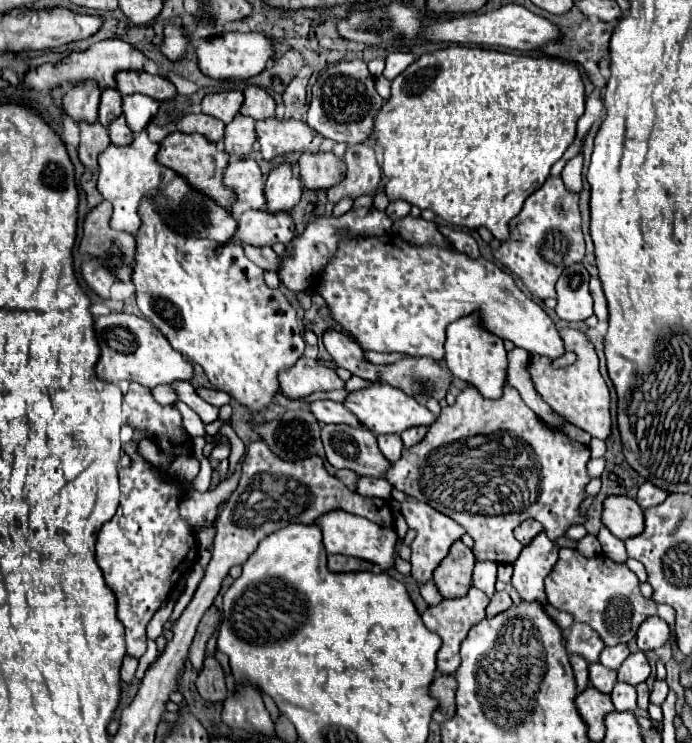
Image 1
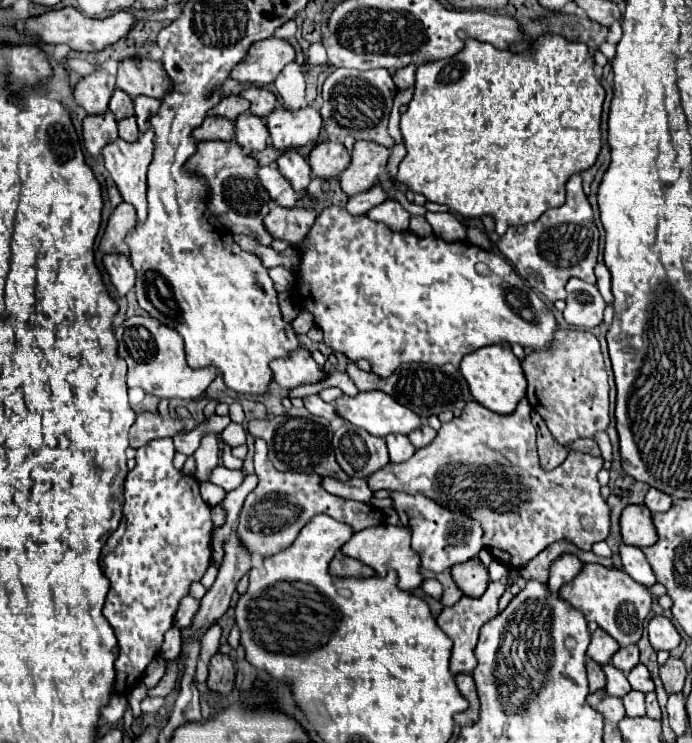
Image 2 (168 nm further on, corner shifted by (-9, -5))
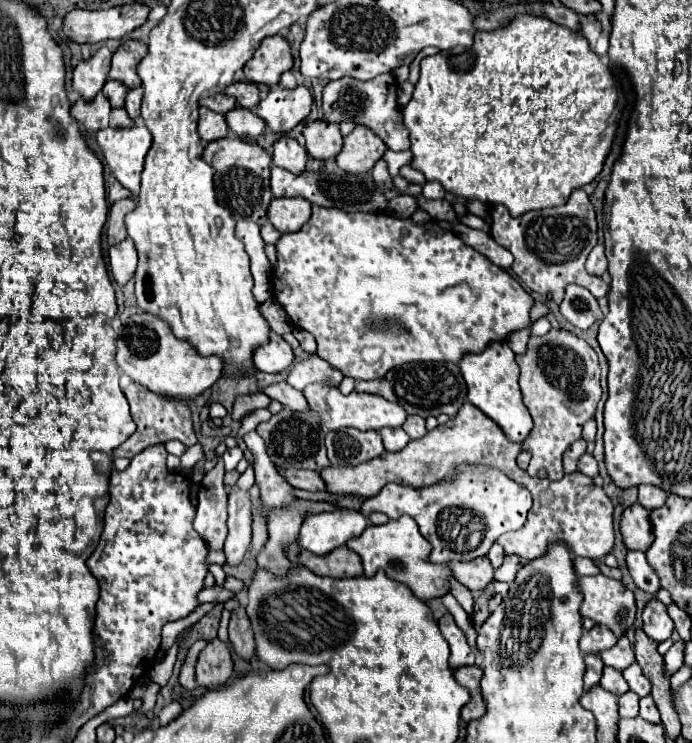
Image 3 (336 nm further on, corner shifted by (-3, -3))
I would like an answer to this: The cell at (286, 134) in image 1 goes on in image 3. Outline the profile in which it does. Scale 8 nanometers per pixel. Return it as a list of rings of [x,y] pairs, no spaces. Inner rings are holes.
[[[303,85],[295,89],[271,87],[271,91],[255,107],[255,113],[261,119],[265,119],[267,127],[273,133],[285,135],[309,115],[311,103],[313,103],[313,97],[309,89]]]

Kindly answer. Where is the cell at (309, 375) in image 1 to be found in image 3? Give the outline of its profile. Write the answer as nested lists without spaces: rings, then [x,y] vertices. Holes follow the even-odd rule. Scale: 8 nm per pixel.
[[[275,331],[269,333],[267,345],[253,349],[253,365],[263,373],[279,373],[287,369],[291,361],[293,361],[293,353],[289,343]]]

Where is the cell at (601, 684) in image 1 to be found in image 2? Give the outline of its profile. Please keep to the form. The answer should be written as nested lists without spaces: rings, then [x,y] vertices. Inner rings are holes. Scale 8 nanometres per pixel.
[[[611,663],[603,665],[603,671],[607,675],[607,685],[605,685],[607,695],[611,695],[611,697],[623,697],[623,695],[627,695],[631,691],[631,685],[629,685],[629,681],[627,681],[623,671],[619,671]]]

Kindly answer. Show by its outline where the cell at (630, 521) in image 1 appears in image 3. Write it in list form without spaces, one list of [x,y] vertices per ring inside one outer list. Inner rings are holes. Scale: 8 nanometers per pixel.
[[[639,503],[631,505],[631,509],[625,509],[621,517],[621,533],[627,549],[647,551],[653,543],[649,511],[643,509]]]

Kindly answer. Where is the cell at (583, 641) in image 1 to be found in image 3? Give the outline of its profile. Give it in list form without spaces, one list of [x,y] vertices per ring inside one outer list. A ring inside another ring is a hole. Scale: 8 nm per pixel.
[[[595,625],[591,631],[585,631],[581,637],[581,651],[583,653],[601,653],[611,649],[617,643],[617,637],[605,625]]]

